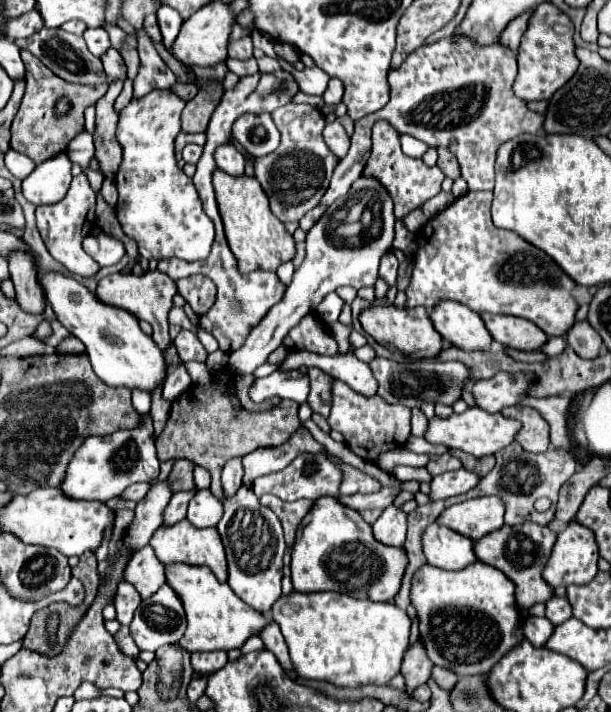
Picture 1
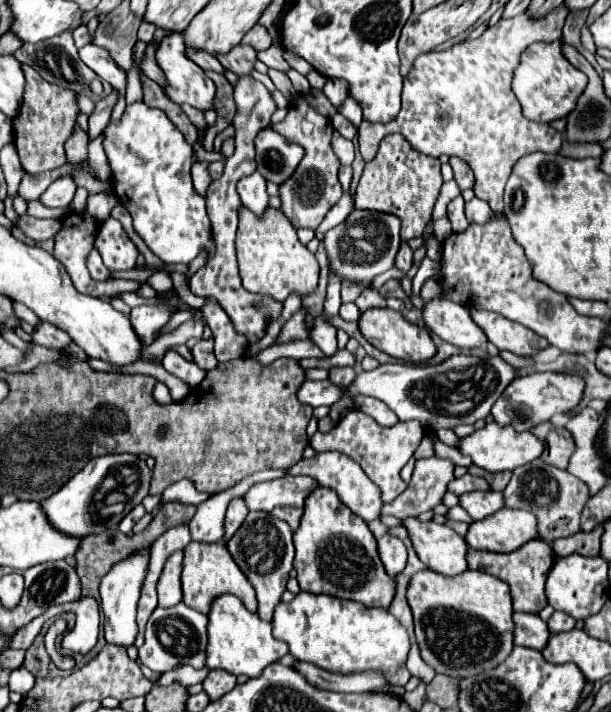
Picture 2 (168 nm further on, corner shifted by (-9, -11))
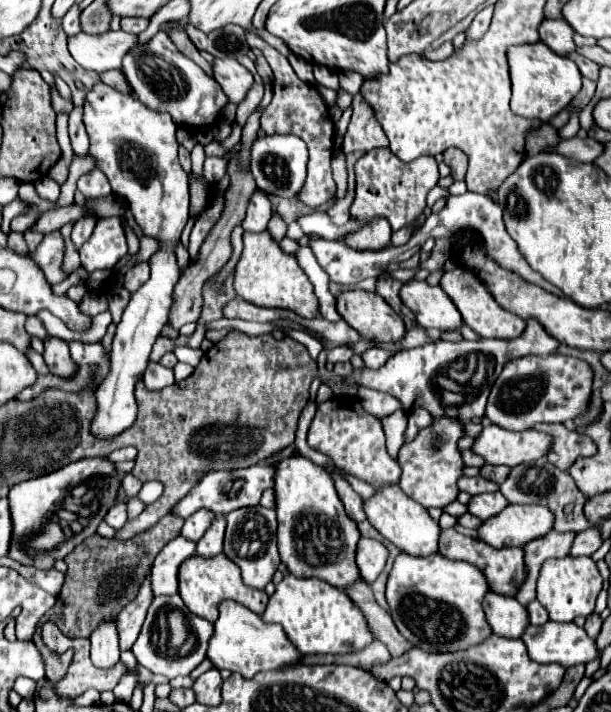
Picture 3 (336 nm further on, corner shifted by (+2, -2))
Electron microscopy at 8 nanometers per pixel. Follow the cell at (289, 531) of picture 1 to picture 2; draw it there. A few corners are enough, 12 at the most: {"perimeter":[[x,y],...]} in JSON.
{"perimeter":[[275,507],[273,517],[283,519],[293,531],[299,527],[303,509]]}

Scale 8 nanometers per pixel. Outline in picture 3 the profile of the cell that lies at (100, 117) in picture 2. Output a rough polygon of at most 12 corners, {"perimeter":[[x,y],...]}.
{"perimeter":[[74,106],[68,130],[76,154],[88,152],[88,134],[82,122],[84,108]]}

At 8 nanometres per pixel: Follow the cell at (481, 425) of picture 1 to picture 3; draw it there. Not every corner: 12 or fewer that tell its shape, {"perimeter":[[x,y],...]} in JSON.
{"perimeter":[[484,426],[472,444],[486,464],[510,468],[544,456],[544,432]]}

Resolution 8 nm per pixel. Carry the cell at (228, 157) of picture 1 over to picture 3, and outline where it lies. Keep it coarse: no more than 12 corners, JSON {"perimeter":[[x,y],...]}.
{"perimeter":[[256,188],[248,202],[242,228],[262,232],[272,204]]}

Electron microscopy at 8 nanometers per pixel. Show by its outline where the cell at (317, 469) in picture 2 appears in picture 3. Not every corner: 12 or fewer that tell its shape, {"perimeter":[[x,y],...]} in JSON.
{"perimeter":[[324,466],[334,474],[334,486],[346,506],[346,514],[362,522],[364,500],[340,476],[334,466]]}

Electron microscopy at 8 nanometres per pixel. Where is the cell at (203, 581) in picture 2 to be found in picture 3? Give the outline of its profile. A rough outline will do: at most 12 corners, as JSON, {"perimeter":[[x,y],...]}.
{"perimeter":[[224,554],[180,564],[178,594],[210,622],[222,600],[256,614],[266,592],[244,586]]}

